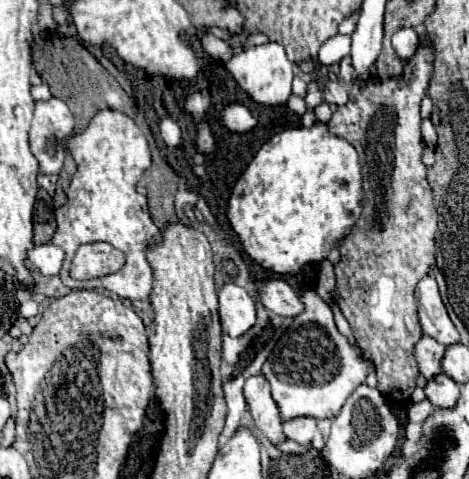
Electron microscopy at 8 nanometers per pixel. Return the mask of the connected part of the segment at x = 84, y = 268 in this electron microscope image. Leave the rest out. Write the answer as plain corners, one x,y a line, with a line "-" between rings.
87,243
79,247
73,259
71,277
97,279
119,271
123,265
125,265
125,255
119,249
111,247
109,243

